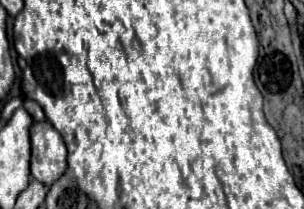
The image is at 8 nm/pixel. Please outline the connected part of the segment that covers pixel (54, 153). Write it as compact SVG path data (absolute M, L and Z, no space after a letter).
M34 122L30 174L44 186L52 186L66 172L66 144L48 122Z

